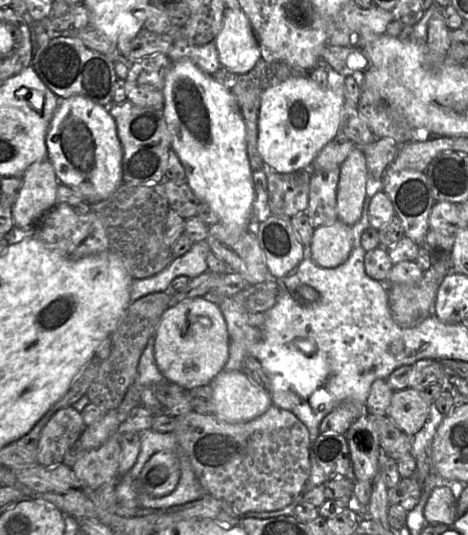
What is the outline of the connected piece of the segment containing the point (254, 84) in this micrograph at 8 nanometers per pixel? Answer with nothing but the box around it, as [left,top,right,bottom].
[211,58,312,175]

